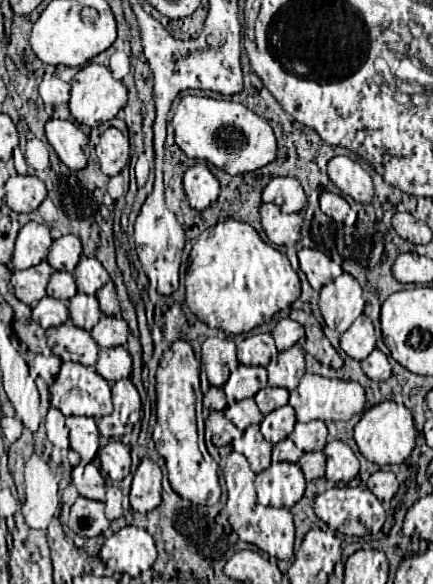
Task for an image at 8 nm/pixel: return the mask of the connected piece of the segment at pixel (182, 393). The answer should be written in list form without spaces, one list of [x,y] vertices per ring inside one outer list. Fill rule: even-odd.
[[[183,339],[173,341],[169,351],[161,357],[159,369],[156,371],[157,425],[153,429],[153,441],[159,455],[165,459],[173,491],[177,491],[177,495],[181,495],[183,499],[189,499],[191,503],[215,505],[221,497],[221,487],[217,477],[218,465],[213,465],[214,460],[208,453],[204,440],[204,395],[200,388],[199,374],[200,363],[195,359],[191,345]],[[195,410],[197,425],[195,425]]]

